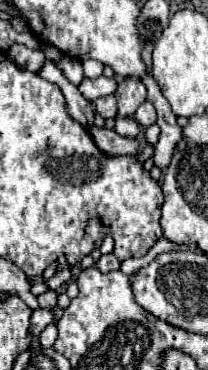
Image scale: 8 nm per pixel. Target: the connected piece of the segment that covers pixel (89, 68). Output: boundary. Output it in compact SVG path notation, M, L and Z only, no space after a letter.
M88 59L88 61L84 61L82 67L84 67L84 77L88 77L88 79L96 79L96 77L100 77L100 75L102 75L102 69L104 69L104 65L102 65L100 61L96 61L96 59Z

